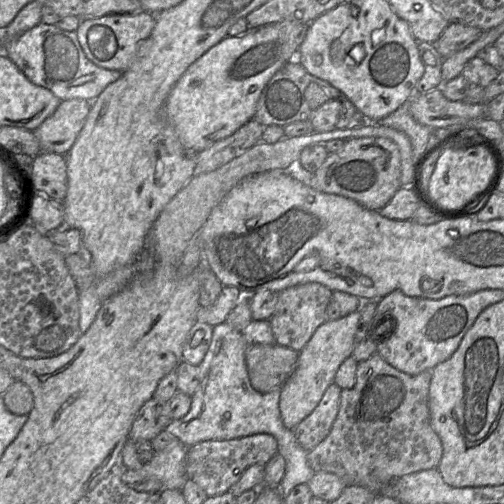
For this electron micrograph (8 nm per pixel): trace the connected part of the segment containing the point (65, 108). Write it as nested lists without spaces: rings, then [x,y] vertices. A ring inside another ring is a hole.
[[[81,98],[61,101],[55,112],[33,130],[42,152],[67,154],[85,124],[90,107],[91,102]]]

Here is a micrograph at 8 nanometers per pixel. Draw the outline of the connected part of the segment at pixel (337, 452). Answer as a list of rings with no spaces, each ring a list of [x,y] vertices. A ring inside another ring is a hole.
[[[378,353],[372,355],[365,361],[359,362],[356,369],[356,382],[352,388],[342,389],[340,396],[340,407],[335,421],[331,427],[328,436],[320,442],[315,448],[310,450],[307,454],[307,462],[309,466],[317,472],[329,472],[340,477],[346,485],[355,485],[364,487],[376,494],[380,494],[390,483],[395,479],[406,474],[414,472],[437,468],[442,457],[443,448],[442,443],[431,426],[430,412],[428,407],[428,394],[430,382],[432,379],[432,372],[429,370],[423,371],[416,375],[406,374],[387,363]]]

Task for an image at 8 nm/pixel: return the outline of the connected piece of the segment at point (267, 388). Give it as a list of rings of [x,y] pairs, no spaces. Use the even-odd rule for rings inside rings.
[[[251,343],[245,357],[252,387],[267,393],[282,388],[296,368],[299,352],[278,343]]]

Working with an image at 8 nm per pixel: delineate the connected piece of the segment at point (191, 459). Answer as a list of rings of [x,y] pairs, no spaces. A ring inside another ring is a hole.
[[[254,434],[230,440],[209,440],[187,449],[186,476],[200,486],[207,496],[226,493],[254,464],[265,465],[278,453],[277,440],[270,434]]]

